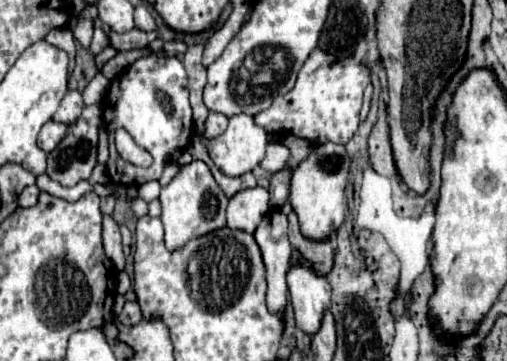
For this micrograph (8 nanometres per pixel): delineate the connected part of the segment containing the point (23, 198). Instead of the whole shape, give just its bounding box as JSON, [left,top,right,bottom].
[18,186,40,208]

